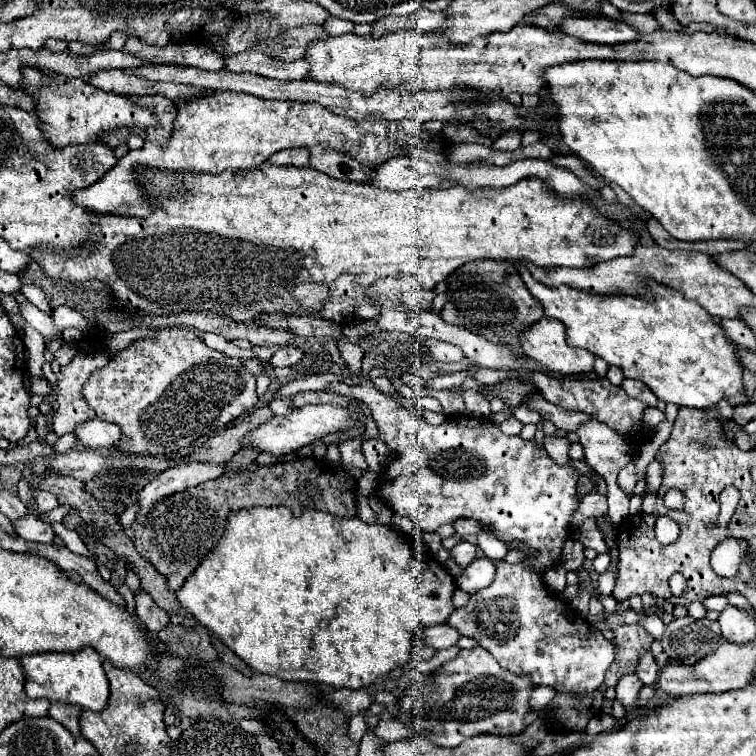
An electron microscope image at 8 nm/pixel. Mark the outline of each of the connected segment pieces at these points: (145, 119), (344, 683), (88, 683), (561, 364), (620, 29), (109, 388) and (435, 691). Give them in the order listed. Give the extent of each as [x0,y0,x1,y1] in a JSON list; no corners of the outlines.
[[23,68,159,148],[175,506,455,688],[21,648,109,712],[519,318,593,374],[561,16,639,44],[81,328,259,456],[399,646,535,746]]

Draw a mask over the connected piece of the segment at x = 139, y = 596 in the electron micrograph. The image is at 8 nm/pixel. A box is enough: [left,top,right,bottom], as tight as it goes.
[135,590,169,632]

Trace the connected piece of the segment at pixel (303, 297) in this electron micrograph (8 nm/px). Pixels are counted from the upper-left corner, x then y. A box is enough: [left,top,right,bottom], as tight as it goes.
[293,284,329,312]

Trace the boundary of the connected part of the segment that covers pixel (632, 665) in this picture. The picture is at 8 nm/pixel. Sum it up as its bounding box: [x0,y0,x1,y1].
[601,626,653,692]

